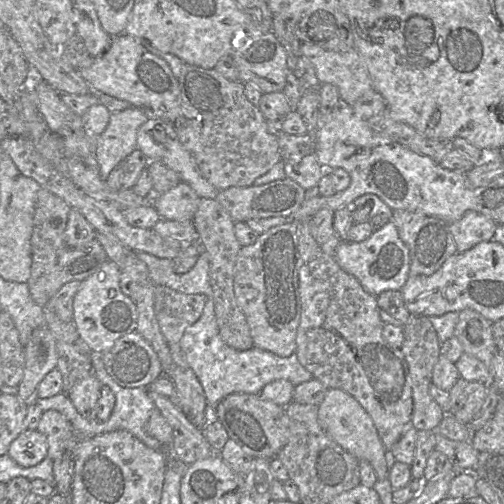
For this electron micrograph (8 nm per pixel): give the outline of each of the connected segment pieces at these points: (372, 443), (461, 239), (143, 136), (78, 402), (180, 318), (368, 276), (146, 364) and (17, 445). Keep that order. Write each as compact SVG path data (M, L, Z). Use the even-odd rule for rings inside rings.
M327 389L324 400L318 405L318 421L325 433L345 451L358 460L369 461L378 480L389 479L384 455L386 449L372 418L352 395L340 389Z
M473 210L466 211L459 220L450 224L457 252L464 252L478 243L490 241L496 227L497 224L483 214Z
M148 119L139 128L136 142L137 148L148 161L160 161L175 171L181 181L188 184L200 198L213 200L216 198L219 191L201 175L193 156L181 145L174 123L161 119Z
M90 373L67 393L77 411L87 420L97 419L97 405L101 394L102 384Z
M162 285L154 288L154 312L160 331L168 343L179 344L185 329L201 316L207 297L183 294Z
M392 221L374 230L372 235L362 242L340 242L334 258L341 269L354 276L368 293L376 297L383 291L401 290L410 276L409 251Z
M137 330L117 339L101 357L107 373L125 388L147 388L163 375L157 354Z
M37 429L24 430L10 445L9 456L22 467L33 467L48 455L48 442Z

